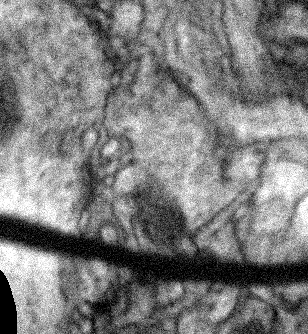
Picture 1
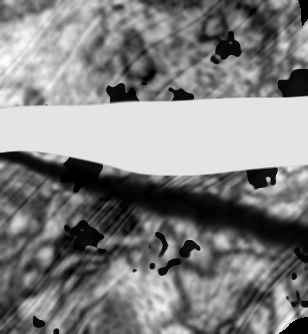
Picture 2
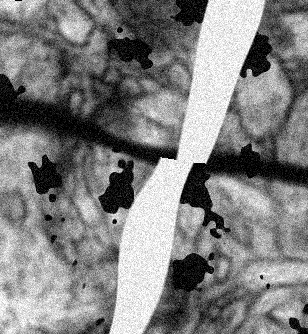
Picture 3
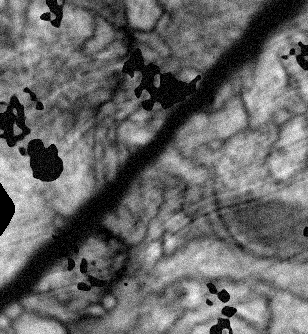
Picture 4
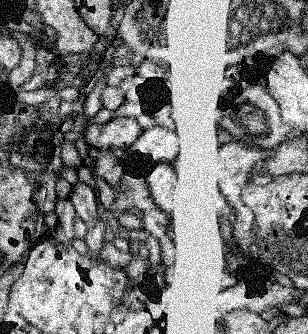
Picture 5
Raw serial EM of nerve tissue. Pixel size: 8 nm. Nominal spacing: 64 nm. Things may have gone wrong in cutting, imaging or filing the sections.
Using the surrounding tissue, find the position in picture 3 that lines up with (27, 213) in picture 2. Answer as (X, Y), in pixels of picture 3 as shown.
(187, 299)

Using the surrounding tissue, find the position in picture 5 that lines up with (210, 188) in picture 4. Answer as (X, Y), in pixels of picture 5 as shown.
(259, 232)

